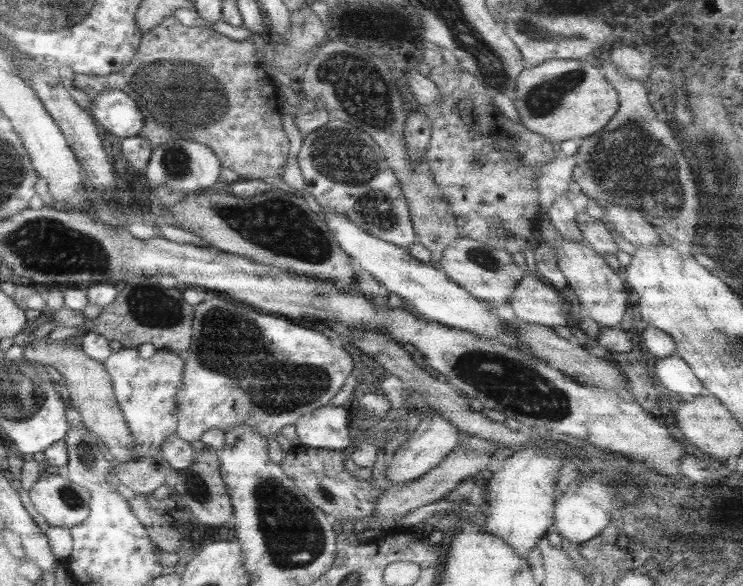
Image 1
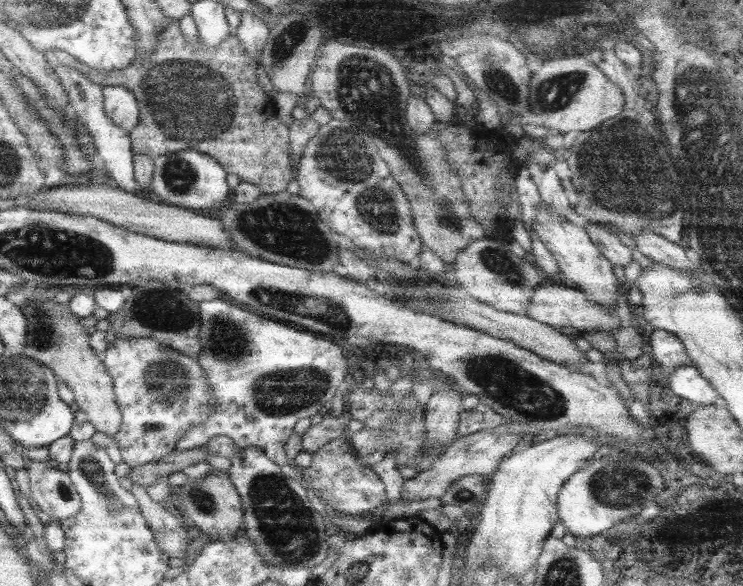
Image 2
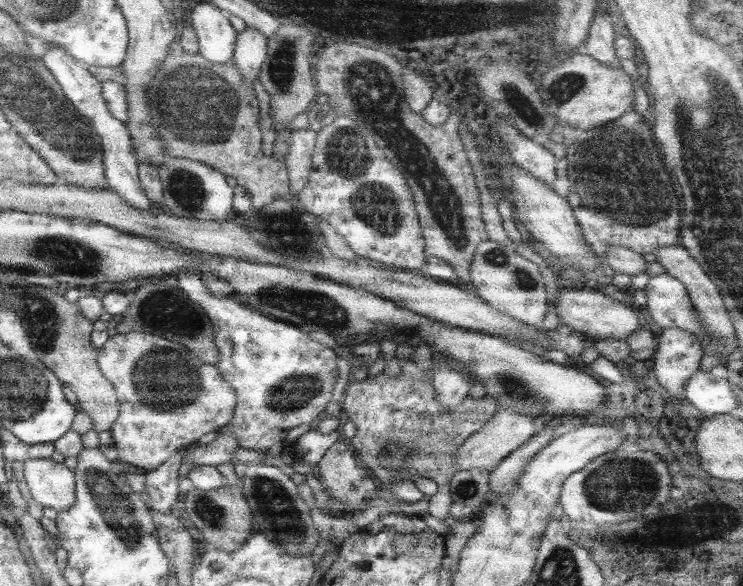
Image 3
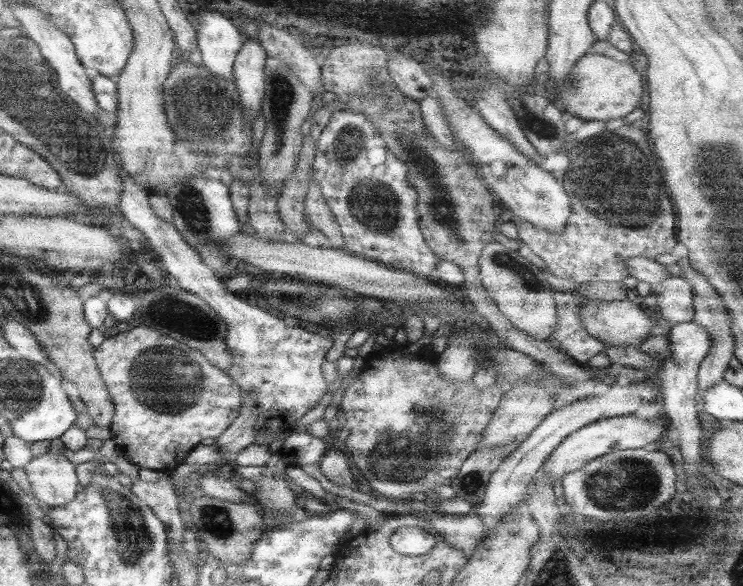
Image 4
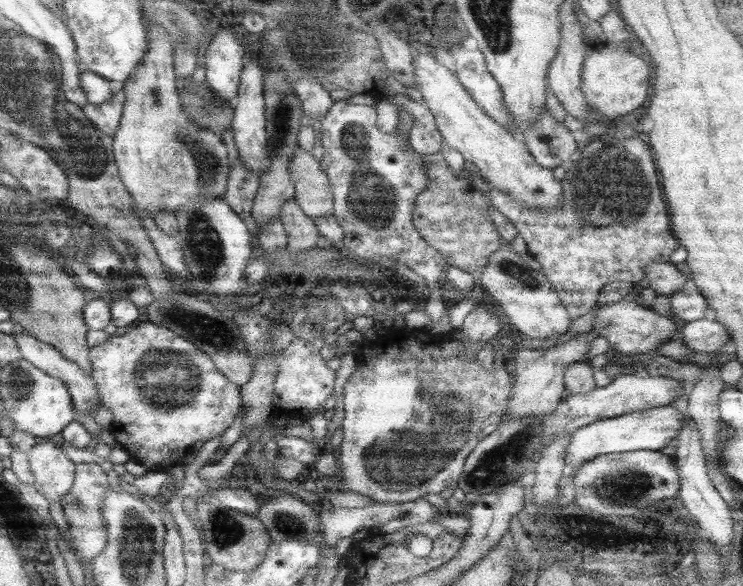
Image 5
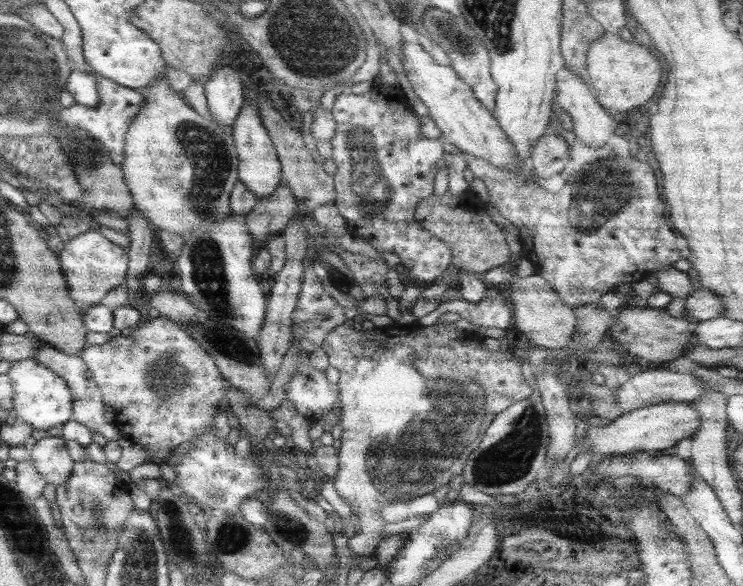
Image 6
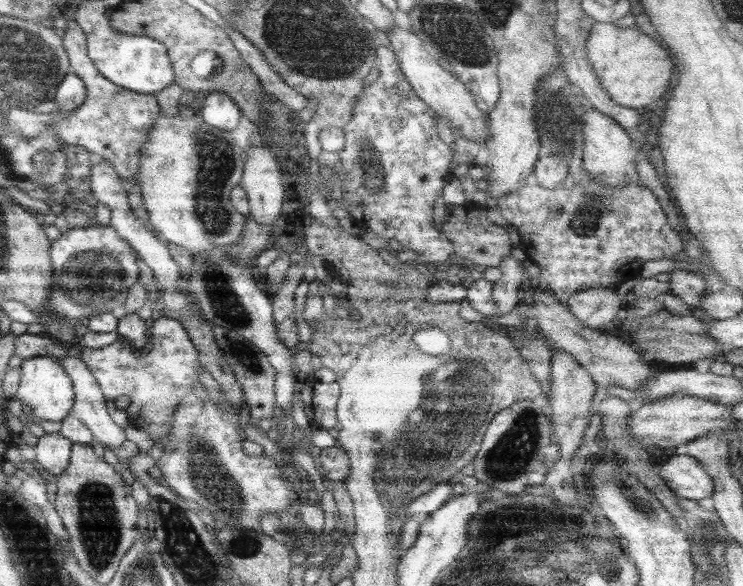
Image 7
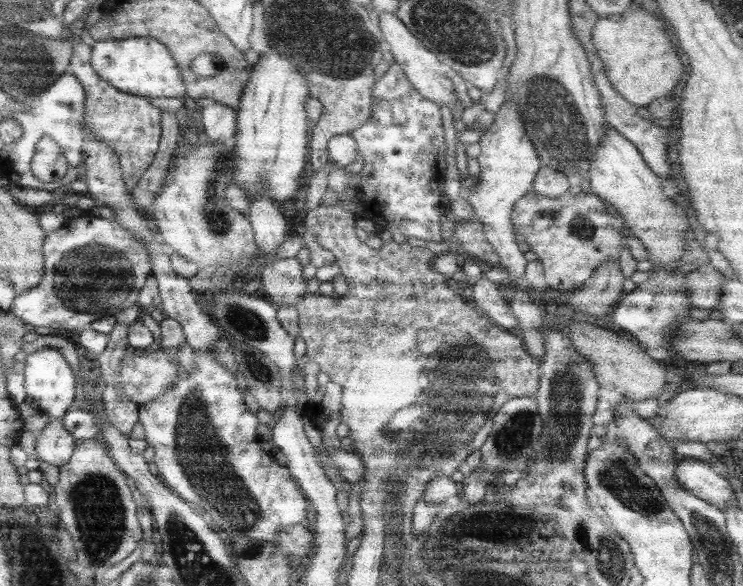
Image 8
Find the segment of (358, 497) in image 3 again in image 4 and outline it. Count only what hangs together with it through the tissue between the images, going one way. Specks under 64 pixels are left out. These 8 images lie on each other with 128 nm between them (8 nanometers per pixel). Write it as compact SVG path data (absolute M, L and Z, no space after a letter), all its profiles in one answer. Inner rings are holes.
M331 446L325 456L320 459L319 467L330 482L358 490L361 485L354 479L354 474L350 470L352 464L348 463L348 460L346 453L344 454L338 448Z

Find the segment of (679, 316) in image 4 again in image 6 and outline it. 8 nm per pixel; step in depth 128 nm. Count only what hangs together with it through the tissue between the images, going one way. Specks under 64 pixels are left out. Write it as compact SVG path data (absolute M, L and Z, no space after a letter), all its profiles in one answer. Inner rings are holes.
M698 285L688 298L684 298L684 303L684 315L690 314L696 320L705 321L723 317L725 312L722 297Z

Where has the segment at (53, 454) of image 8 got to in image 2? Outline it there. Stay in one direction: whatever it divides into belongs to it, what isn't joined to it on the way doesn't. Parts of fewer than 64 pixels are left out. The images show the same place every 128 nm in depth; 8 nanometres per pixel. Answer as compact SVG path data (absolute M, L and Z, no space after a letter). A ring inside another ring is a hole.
M48 461L29 462L25 469L30 478L31 500L52 521L74 517L82 500L67 472L56 469Z

